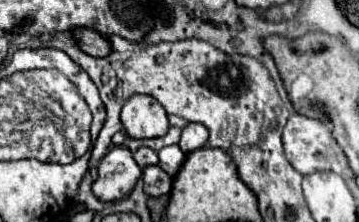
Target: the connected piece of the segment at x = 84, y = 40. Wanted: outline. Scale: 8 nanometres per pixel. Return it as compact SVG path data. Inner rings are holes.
M74 28L72 30L72 36L78 44L78 48L90 56L98 56L98 58L104 58L110 54L110 44L108 40L98 34L96 30L90 30L90 28Z

